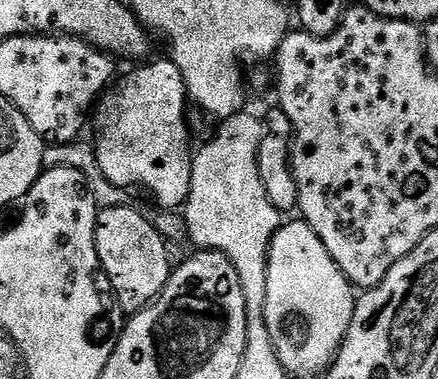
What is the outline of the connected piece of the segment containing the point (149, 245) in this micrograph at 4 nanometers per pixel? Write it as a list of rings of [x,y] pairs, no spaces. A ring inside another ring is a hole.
[[[130,204],[103,208],[96,222],[96,250],[104,274],[114,287],[114,296],[123,313],[133,314],[147,308],[170,280],[172,263],[166,240],[158,228],[142,212]]]

